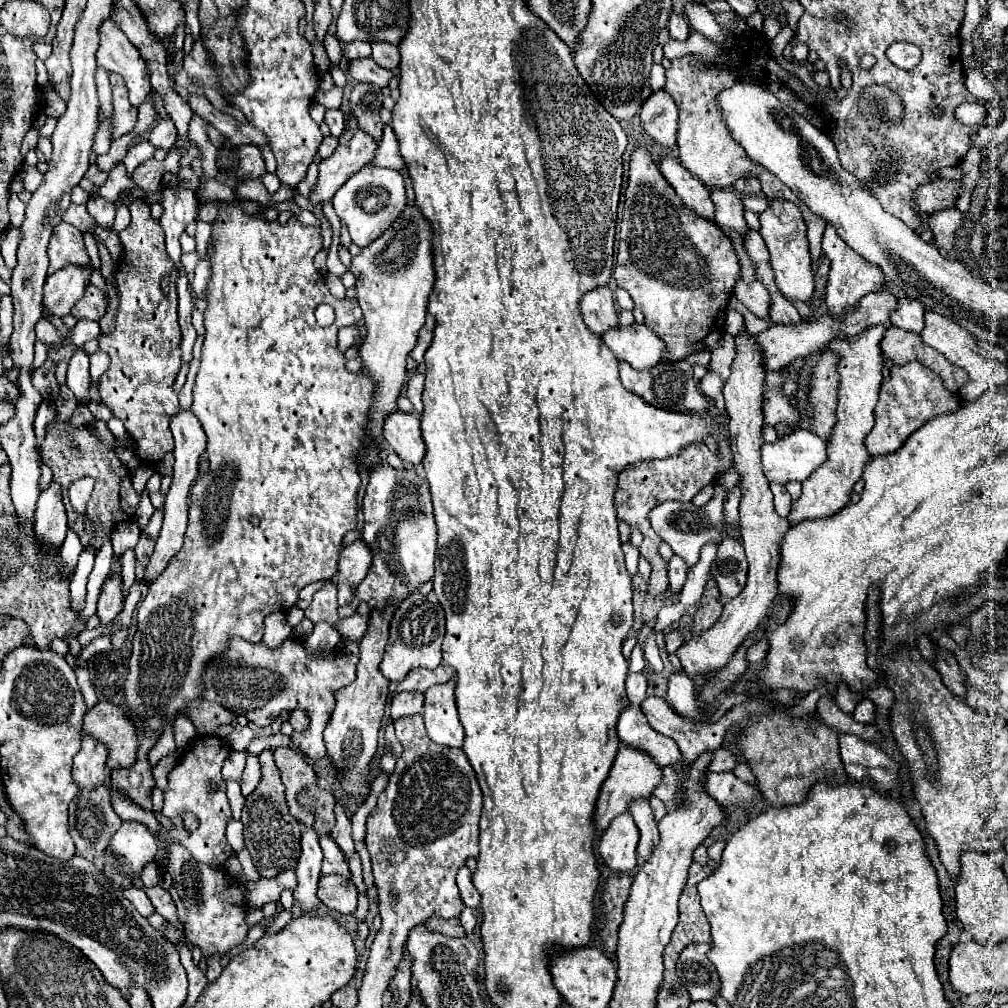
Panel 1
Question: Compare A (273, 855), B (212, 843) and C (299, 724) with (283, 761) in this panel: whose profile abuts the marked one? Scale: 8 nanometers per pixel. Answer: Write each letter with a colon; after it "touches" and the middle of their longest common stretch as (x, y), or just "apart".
A: touches (285, 791)
B: apart
C: apart

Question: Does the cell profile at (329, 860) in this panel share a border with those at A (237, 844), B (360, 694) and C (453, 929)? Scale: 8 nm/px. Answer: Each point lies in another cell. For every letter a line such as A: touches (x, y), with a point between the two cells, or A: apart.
A: apart
B: apart
C: apart

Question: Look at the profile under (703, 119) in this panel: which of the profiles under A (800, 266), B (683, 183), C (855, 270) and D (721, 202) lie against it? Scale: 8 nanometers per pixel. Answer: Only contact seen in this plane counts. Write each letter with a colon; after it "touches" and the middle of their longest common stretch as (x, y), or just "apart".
A: touches (804, 223)
B: touches (694, 175)
C: touches (822, 238)
D: touches (721, 188)

